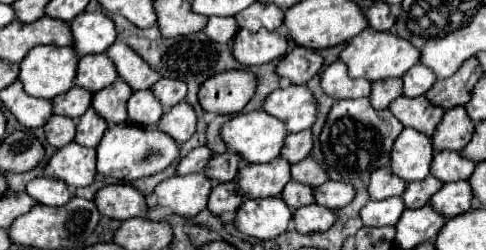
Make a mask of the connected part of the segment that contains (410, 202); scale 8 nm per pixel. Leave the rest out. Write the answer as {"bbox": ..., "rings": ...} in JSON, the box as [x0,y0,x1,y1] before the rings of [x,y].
{"bbox":[400,175,444,209],"rings":[[[428,175],[424,181],[414,181],[414,183],[408,183],[406,191],[400,195],[406,209],[418,209],[422,207],[424,203],[428,203],[428,199],[442,187],[444,183],[438,181],[436,177]]]}

